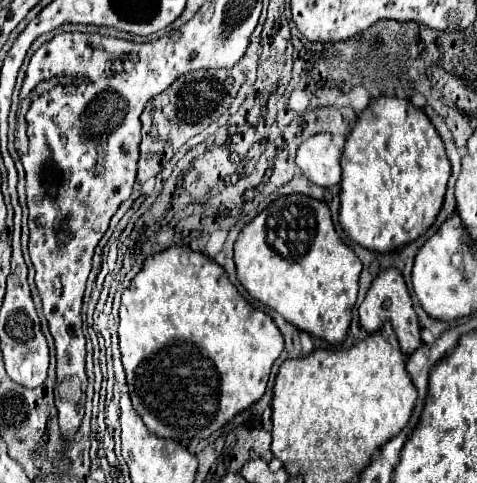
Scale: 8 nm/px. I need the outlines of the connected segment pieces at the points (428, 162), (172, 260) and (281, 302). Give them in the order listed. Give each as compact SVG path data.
M396 96L374 98L368 108L358 114L358 120L344 144L340 166L340 226L356 244L374 252L392 252L422 236L442 208L446 182L450 178L446 150L430 118L410 100Z
M170 246L168 250L146 258L142 270L134 276L134 280L130 282L130 286L122 294L118 336L120 336L122 364L124 364L124 370L126 370L126 380L128 380L134 410L142 416L142 420L148 426L150 432L154 432L162 438L174 438L174 440L180 440L180 442L182 440L192 440L192 438L208 438L214 430L222 428L236 414L244 412L246 408L256 404L264 396L266 384L268 384L268 378L270 378L270 368L282 352L282 336L280 336L280 330L276 328L274 320L266 312L260 312L254 306L250 306L248 300L244 296L240 296L236 286L228 280L228 274L214 260L210 260L202 252L190 250L188 246Z
M302 194L280 196L246 224L234 244L238 282L296 328L332 344L346 338L362 262L334 230L330 208Z

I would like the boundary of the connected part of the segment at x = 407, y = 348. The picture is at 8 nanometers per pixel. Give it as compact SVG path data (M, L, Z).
M386 268L376 276L370 290L366 292L364 302L358 308L358 314L360 314L360 324L362 324L362 328L366 332L376 332L384 322L390 322L396 336L398 336L400 350L404 354L412 354L416 348L420 348L420 344L422 344L420 322L418 322L418 316L416 316L416 312L412 308L412 298L408 294L406 282L404 282L402 274L396 268Z

